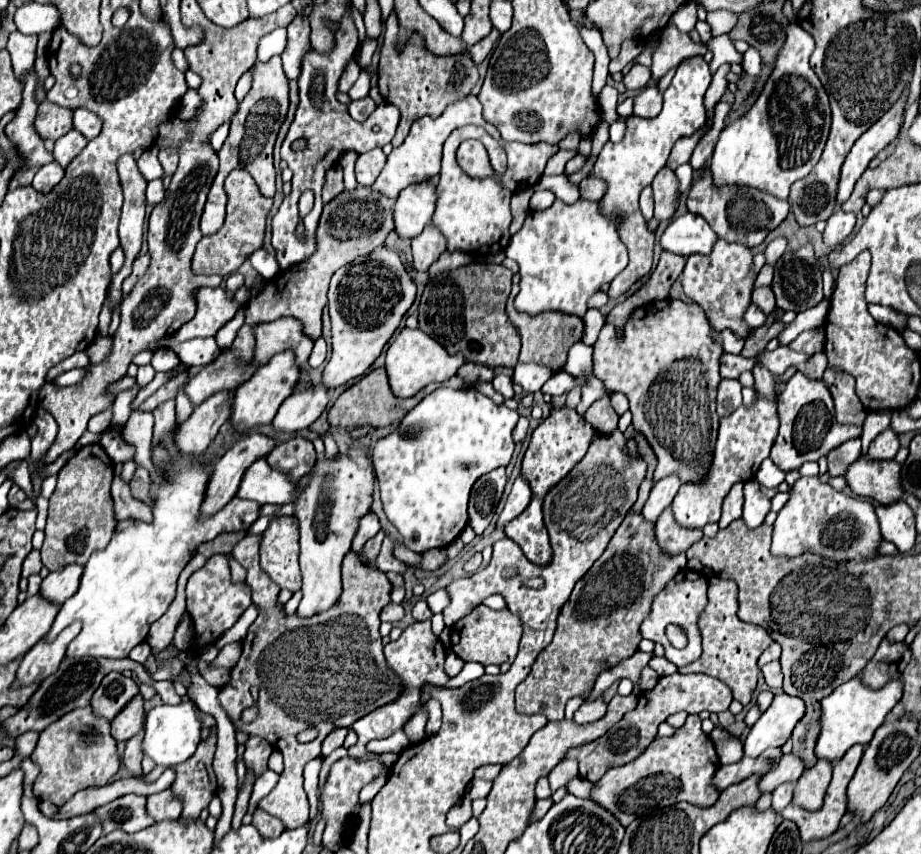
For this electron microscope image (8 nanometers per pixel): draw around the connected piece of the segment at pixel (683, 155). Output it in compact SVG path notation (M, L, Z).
M698 131L698 133L694 133L694 137L684 137L682 141L678 141L678 143L674 145L674 149L672 149L670 157L668 157L666 167L670 167L670 169L674 171L678 165L688 163L688 161L690 161L690 155L692 155L692 151L694 151L694 147L696 147L696 143L698 143L698 137L700 137L700 131Z

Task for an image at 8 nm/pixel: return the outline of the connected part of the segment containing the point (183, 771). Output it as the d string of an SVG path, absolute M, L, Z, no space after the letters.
M212 729L212 737L202 741L196 753L174 767L176 779L172 783L174 793L182 797L184 819L198 819L200 811L208 807L210 799L216 795L216 775L212 771L212 757L216 749L216 729Z

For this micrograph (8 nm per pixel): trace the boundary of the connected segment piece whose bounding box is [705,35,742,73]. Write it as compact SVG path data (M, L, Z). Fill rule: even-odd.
M720 35L716 39L710 39L705 43L710 51L714 53L714 59L710 63L710 71L714 73L724 63L742 63L742 55L734 49L728 35Z

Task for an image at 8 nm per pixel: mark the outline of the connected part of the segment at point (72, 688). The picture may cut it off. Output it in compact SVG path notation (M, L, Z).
M66 657L58 671L52 673L50 677L46 677L40 685L40 689L34 693L34 697L30 699L30 703L26 705L26 709L20 709L16 715L12 715L10 719L4 721L4 729L12 735L18 737L26 731L42 731L46 729L50 723L58 721L62 715L66 715L72 709L78 707L88 707L90 705L90 697L94 695L94 691L98 689L100 681L110 673L110 671L135 671L141 683L153 686L157 694L161 697L164 704L177 705L181 702L181 697L176 693L173 683L170 681L156 681L145 671L142 664L130 659L104 659L104 657L82 657L82 659L72 659Z

